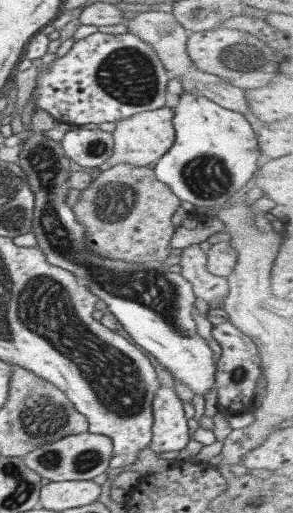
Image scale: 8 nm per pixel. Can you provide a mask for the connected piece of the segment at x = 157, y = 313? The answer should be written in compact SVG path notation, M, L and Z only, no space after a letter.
M32 124L29 128L31 131L19 135L23 139L20 144L23 148L17 164L27 173L30 189L35 195L31 224L46 261L71 271L84 287L90 288L90 293L106 303L106 311L118 319L134 343L155 357L174 379L190 387L196 395L209 393L215 385L216 365L210 345L198 334L196 321L192 319L197 298L191 284L181 273L170 271L164 262L120 261L91 251L85 243L85 227L66 203L73 162L58 144L60 141L44 136L45 131L34 129Z

